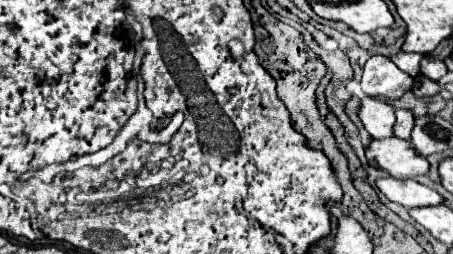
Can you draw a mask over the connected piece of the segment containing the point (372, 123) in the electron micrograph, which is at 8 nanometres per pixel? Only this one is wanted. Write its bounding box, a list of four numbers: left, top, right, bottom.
[359,98,395,138]

